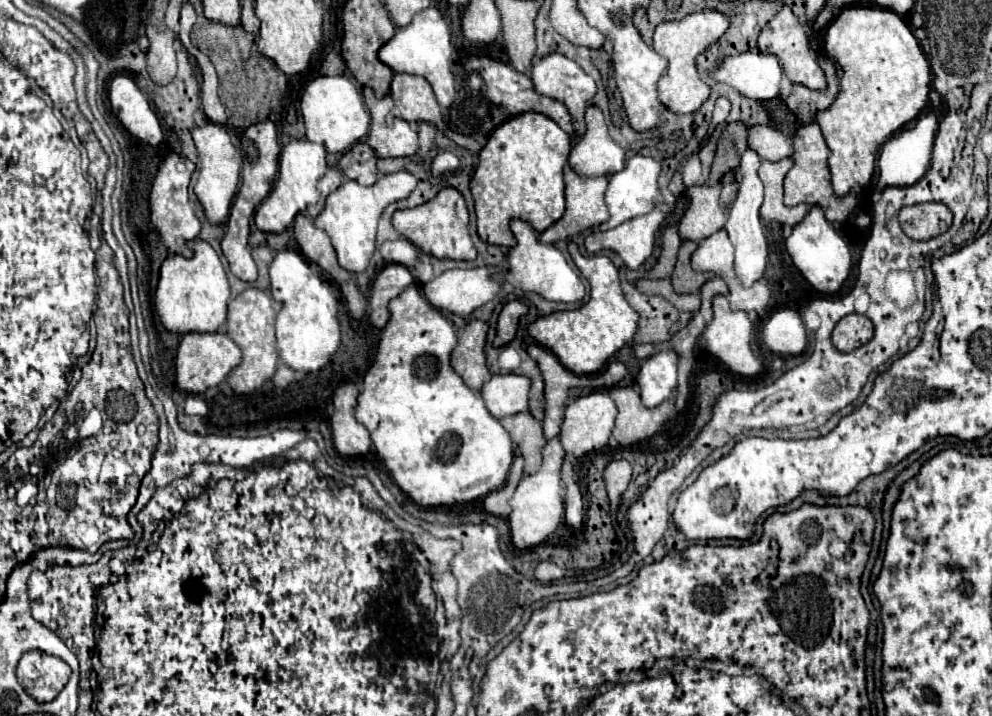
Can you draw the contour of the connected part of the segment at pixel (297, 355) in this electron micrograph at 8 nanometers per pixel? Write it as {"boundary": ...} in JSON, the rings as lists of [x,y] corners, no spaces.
{"boundary":[[[278,252],[270,264],[270,290],[282,302],[276,318],[280,360],[292,370],[314,372],[324,368],[340,348],[338,296],[332,282],[314,270],[298,252]]]}

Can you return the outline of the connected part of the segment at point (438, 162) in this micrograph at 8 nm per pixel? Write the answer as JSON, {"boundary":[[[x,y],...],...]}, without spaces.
{"boundary":[[[440,152],[432,158],[432,176],[444,176],[444,174],[454,174],[460,168],[460,160],[458,156],[454,156],[452,152]]]}

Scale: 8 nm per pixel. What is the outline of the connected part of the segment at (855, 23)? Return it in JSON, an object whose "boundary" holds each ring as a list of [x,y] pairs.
{"boundary":[[[846,8],[828,26],[822,50],[838,68],[840,92],[826,110],[816,114],[816,122],[820,124],[830,148],[828,164],[832,172],[832,188],[838,196],[846,196],[852,186],[866,186],[872,180],[880,146],[896,134],[896,130],[902,130],[910,120],[926,110],[930,94],[930,66],[906,22],[896,12],[884,8]]]}

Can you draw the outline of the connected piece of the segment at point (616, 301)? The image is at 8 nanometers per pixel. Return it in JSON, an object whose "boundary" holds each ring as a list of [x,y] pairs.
{"boundary":[[[572,242],[568,250],[580,274],[590,282],[590,300],[578,310],[554,312],[538,318],[528,326],[528,332],[544,348],[554,352],[558,360],[574,374],[596,374],[606,366],[606,360],[610,356],[634,340],[638,318],[622,294],[616,266],[606,256],[582,256]]]}

